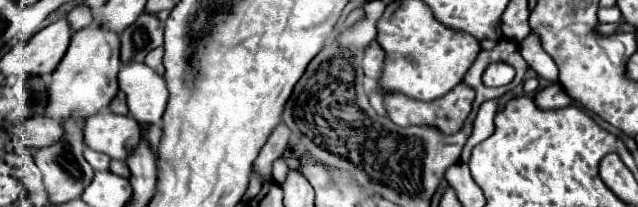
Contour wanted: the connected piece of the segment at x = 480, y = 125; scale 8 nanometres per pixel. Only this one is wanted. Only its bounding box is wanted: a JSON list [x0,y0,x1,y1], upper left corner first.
[461,99,498,163]

